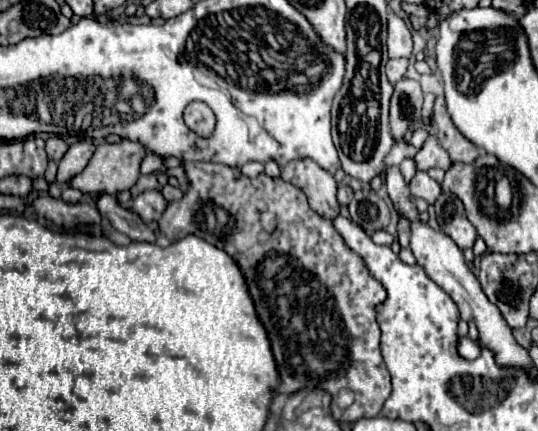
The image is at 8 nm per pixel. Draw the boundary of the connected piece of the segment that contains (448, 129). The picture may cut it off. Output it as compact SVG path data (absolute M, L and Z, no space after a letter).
M444 94L436 96L432 120L436 124L436 138L438 138L440 146L450 154L452 162L466 162L466 164L470 164L472 160L478 158L478 148L470 140L466 140L458 132L458 128L452 124L452 120L450 120L450 116L446 112Z

